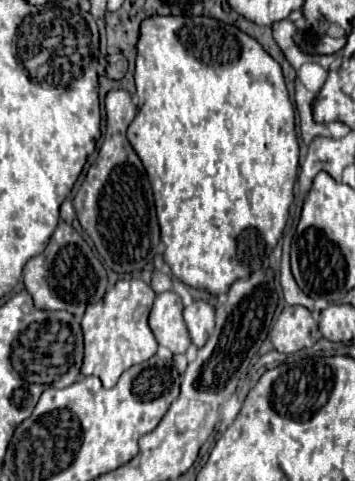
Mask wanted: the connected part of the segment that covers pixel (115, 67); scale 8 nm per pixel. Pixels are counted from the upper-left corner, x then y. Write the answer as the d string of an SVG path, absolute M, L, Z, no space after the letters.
M116 52L116 54L108 55L108 66L106 66L106 74L114 80L120 80L126 70L128 70L128 60L122 56L122 52Z

